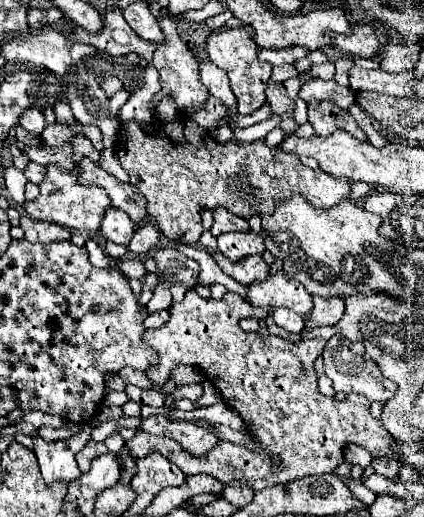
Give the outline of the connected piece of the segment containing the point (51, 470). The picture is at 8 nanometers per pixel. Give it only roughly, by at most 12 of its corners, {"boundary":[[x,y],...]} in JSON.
{"boundary":[[91,426],[51,444],[33,440],[49,486],[81,476],[75,454],[89,442]]}

